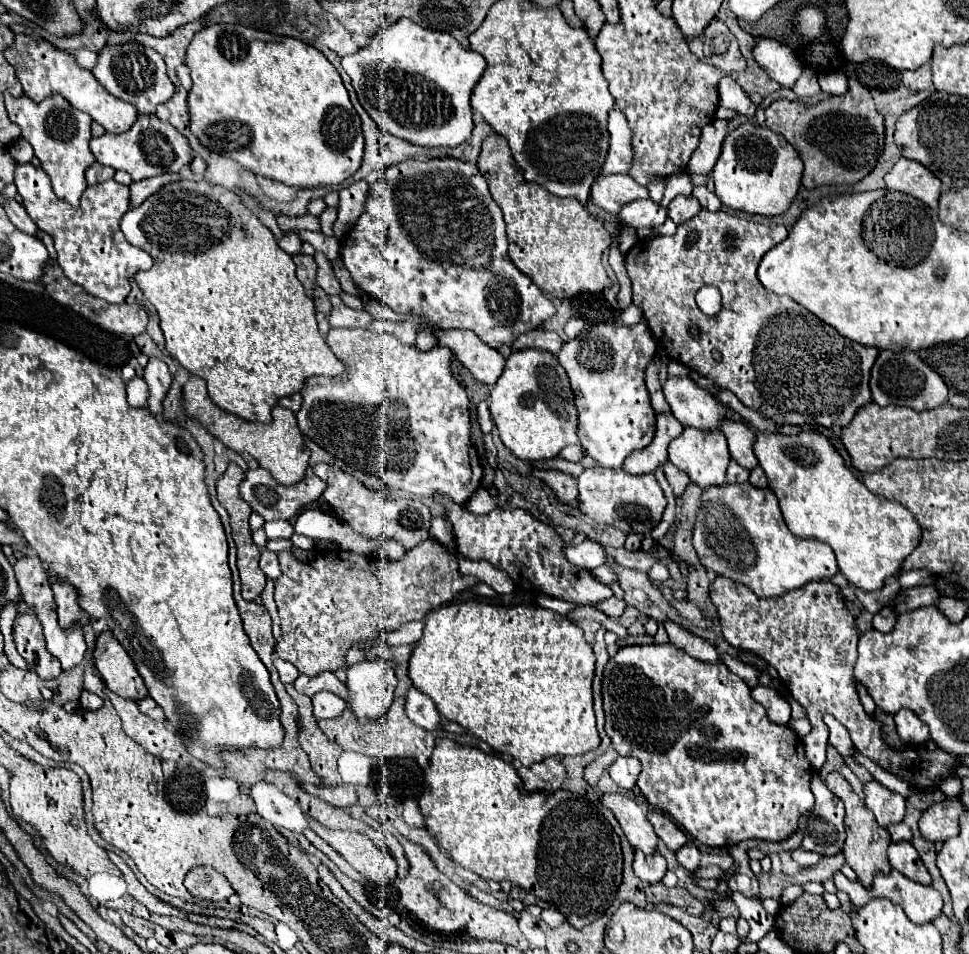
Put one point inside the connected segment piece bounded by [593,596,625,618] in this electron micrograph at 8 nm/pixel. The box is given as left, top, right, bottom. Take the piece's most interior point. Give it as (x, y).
(612, 607)

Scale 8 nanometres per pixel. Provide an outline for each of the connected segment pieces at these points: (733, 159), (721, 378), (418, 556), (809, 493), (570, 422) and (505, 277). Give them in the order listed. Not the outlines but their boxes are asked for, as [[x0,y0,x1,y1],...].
[[711,122,803,216],[625,208,879,428],[275,540,477,676],[749,424,921,592],[489,350,577,460],[341,158,555,348]]

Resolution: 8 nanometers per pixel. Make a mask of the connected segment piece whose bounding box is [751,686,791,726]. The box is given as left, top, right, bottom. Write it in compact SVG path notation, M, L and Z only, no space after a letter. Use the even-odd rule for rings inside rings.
M757 686L751 690L751 696L765 706L767 710L767 718L773 722L773 724L781 724L781 726L787 726L789 724L789 718L791 718L791 708L789 704L773 690L773 688L765 688L765 686Z

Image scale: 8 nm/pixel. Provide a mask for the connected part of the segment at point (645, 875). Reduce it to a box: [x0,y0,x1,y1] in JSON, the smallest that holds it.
[633,852,667,884]

